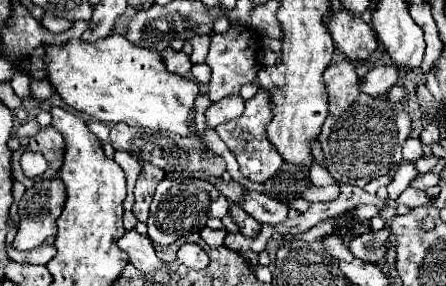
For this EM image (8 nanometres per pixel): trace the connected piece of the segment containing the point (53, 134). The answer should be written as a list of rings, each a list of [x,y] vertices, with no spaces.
[[[47,126],[47,128],[41,128],[33,138],[29,138],[27,148],[21,148],[19,150],[19,156],[25,150],[45,154],[45,160],[47,160],[49,168],[47,168],[45,176],[39,178],[39,180],[51,180],[55,176],[55,170],[59,170],[59,150],[61,148],[63,148],[63,136],[55,128]]]

